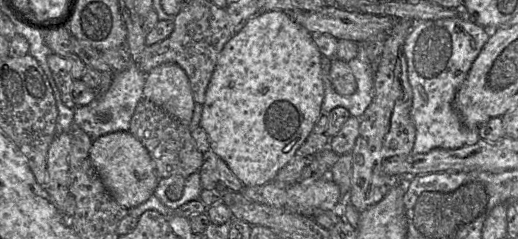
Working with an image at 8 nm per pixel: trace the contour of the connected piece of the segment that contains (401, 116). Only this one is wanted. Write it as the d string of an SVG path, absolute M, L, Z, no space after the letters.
M398 20L388 33L383 54L374 77L374 96L360 117L359 135L352 150L352 178L349 202L361 213L381 201L391 188L400 184L402 177L382 172L382 162L392 156L412 152L416 128L410 111L413 90L408 80L408 65L404 54L407 35L417 21Z

